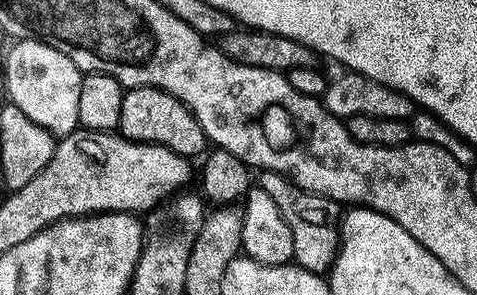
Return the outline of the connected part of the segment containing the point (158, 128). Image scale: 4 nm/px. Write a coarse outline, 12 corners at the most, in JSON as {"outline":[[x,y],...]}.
{"outline":[[157,88],[127,90],[118,129],[188,160],[208,153],[201,124]]}

